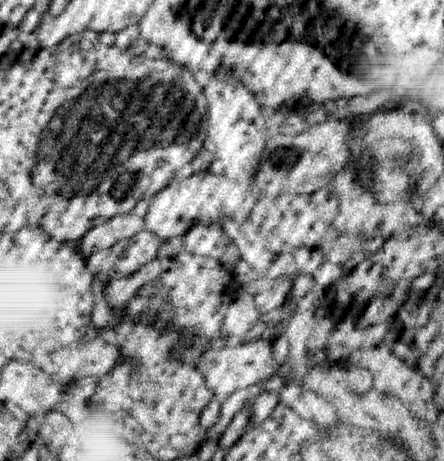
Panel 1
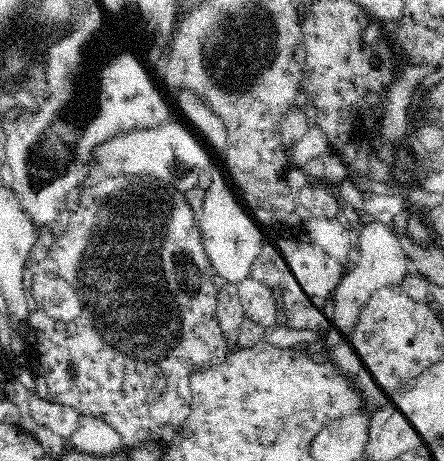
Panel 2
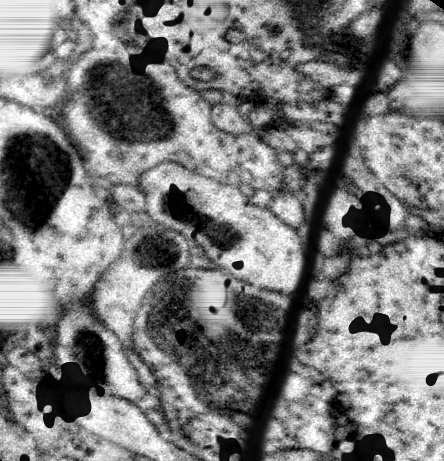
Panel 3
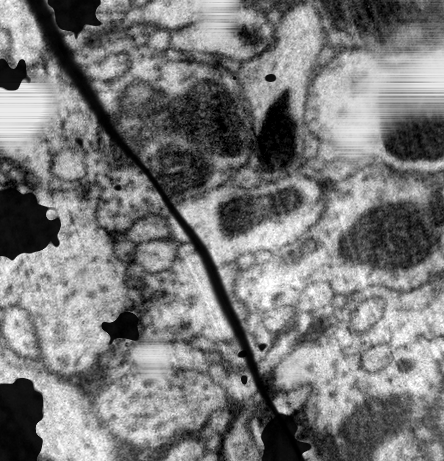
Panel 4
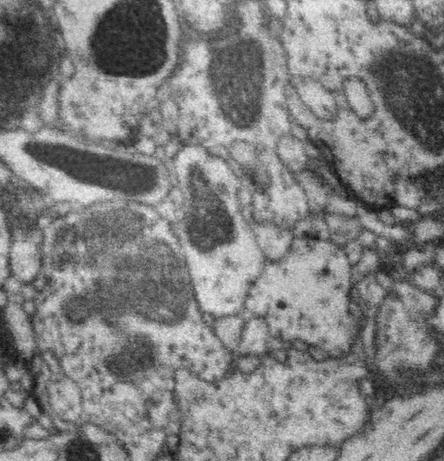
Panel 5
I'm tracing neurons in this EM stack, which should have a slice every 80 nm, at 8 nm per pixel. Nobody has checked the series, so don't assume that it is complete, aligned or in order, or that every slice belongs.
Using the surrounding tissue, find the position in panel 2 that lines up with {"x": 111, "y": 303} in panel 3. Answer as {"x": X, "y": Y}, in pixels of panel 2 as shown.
{"x": 92, "y": 147}

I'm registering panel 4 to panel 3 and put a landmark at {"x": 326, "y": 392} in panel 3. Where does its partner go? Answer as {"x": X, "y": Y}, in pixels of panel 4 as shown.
{"x": 41, "y": 190}

